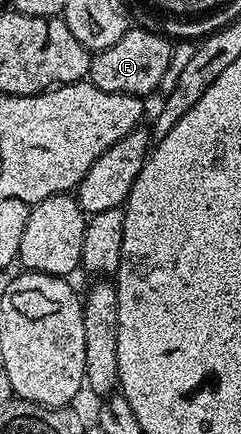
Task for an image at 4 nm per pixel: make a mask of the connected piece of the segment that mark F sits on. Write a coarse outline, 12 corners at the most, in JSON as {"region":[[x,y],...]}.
{"region":[[134,25],[93,52],[104,93],[155,94],[173,55],[165,34]]}

